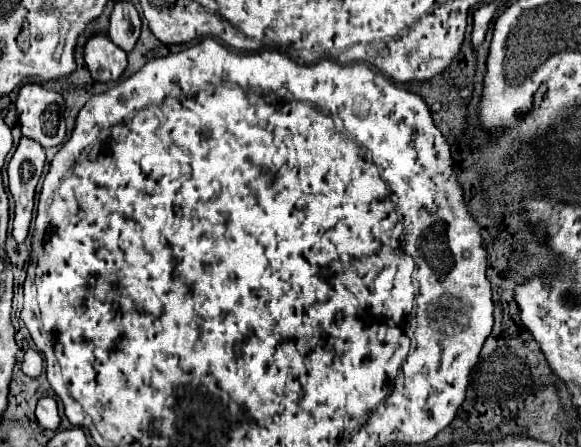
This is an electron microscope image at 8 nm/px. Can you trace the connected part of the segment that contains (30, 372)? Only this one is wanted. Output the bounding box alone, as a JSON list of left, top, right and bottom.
[21,350,43,378]

